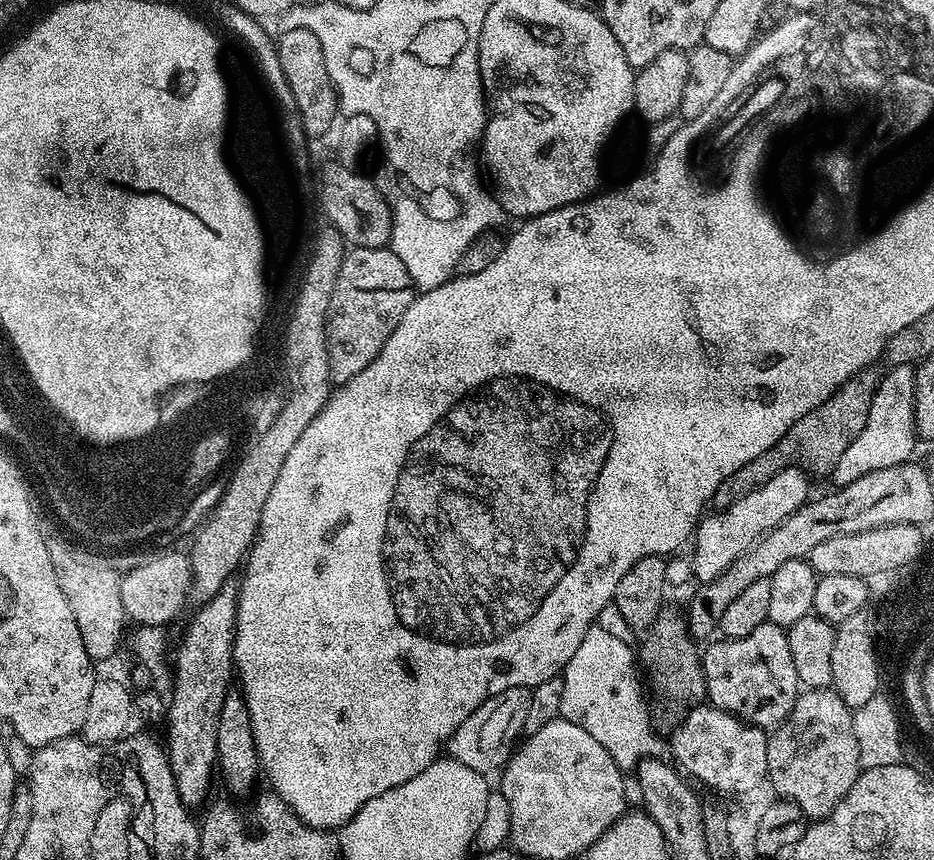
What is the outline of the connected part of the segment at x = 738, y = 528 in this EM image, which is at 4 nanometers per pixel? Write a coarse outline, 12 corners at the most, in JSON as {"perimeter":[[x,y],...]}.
{"perimeter":[[783,468],[705,515],[691,545],[705,585],[810,499]]}

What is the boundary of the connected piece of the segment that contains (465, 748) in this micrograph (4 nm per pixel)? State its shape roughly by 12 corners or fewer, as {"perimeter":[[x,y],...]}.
{"perimeter":[[532,688],[489,696],[448,739],[481,774],[503,769],[524,732]]}

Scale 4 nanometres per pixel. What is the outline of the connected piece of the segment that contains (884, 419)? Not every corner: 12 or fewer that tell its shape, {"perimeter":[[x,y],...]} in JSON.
{"perimeter":[[916,370],[875,385],[862,434],[830,473],[837,489],[913,459]]}

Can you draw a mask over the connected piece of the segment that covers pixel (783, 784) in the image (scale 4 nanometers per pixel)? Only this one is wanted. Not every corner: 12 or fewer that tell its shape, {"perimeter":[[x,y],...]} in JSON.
{"perimeter":[[801,691],[768,736],[767,783],[809,821],[860,777],[852,714]]}

